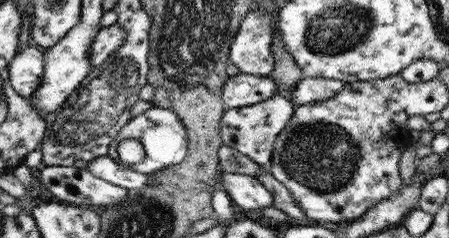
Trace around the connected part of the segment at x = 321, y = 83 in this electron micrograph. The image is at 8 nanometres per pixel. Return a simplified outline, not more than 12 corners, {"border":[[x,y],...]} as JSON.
{"border":[[306,77],[287,95],[295,106],[333,99],[346,84]]}

